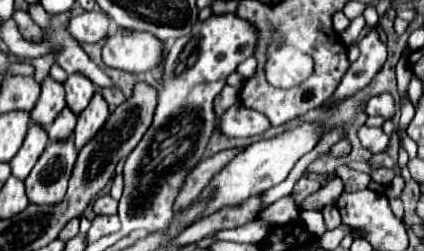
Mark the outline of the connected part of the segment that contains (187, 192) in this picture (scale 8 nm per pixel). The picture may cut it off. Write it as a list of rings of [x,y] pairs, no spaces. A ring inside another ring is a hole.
[[[234,147],[234,149],[226,149],[226,151],[220,151],[212,157],[206,157],[198,163],[198,167],[194,167],[194,171],[186,177],[186,183],[180,191],[180,195],[176,197],[176,203],[174,203],[174,211],[180,209],[180,207],[186,207],[188,201],[196,199],[198,193],[208,185],[208,181],[212,181],[212,173],[220,173],[220,169],[224,169],[224,165],[236,155],[244,151],[244,147]]]

